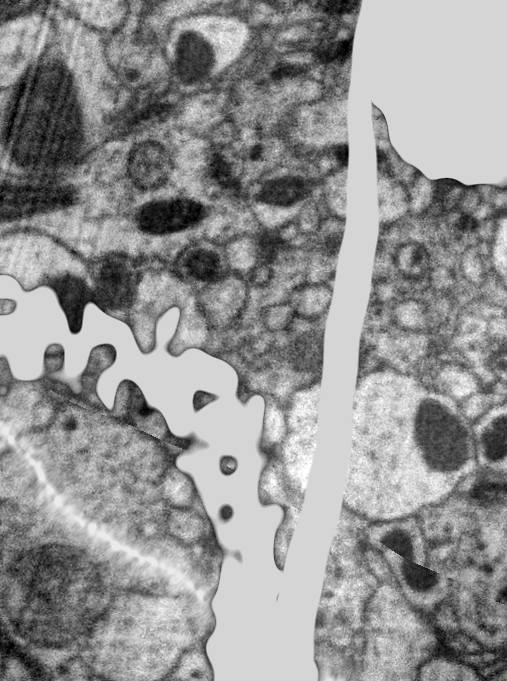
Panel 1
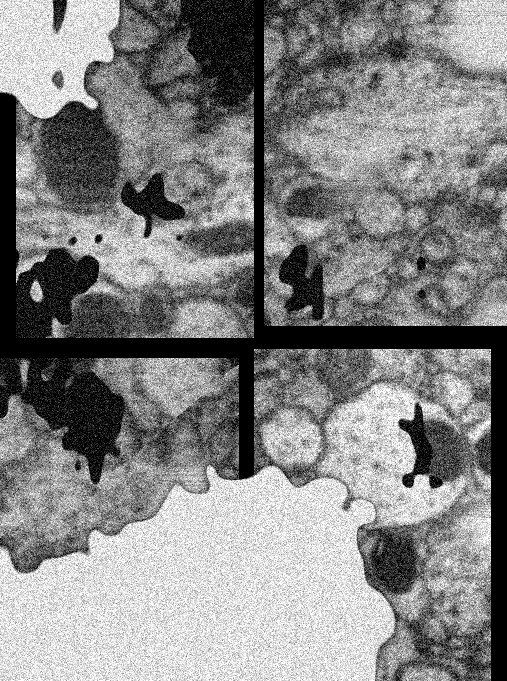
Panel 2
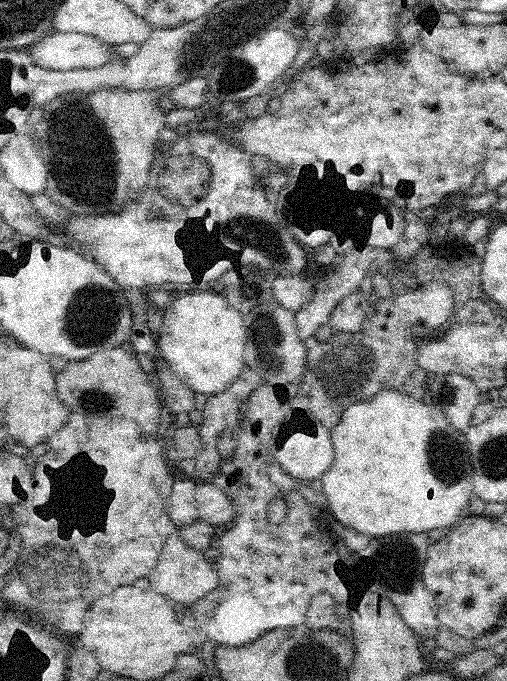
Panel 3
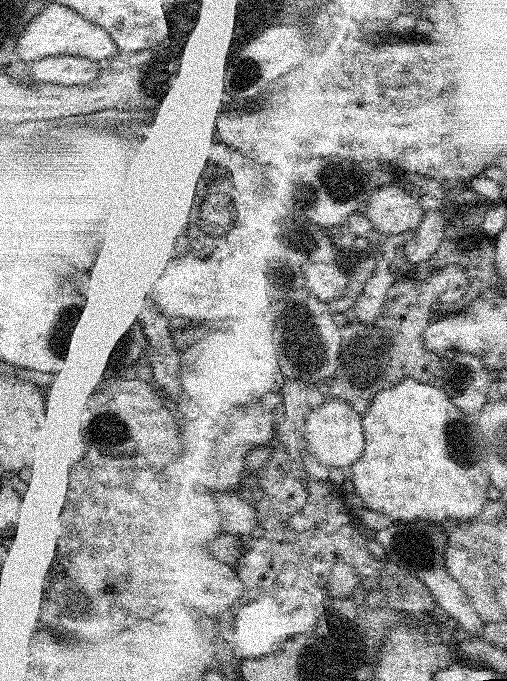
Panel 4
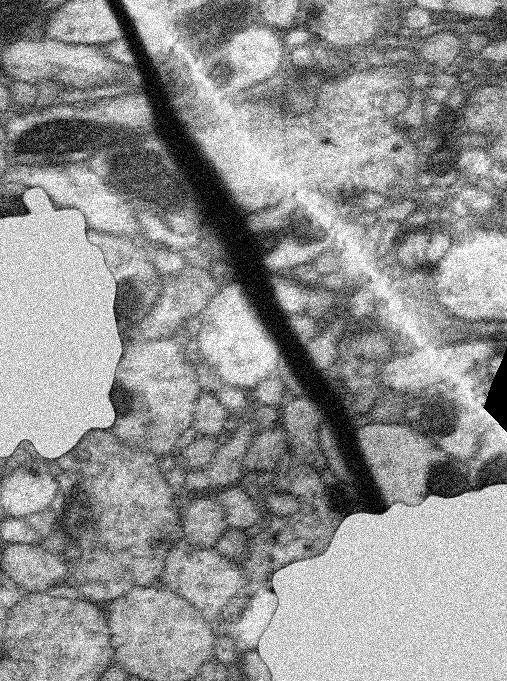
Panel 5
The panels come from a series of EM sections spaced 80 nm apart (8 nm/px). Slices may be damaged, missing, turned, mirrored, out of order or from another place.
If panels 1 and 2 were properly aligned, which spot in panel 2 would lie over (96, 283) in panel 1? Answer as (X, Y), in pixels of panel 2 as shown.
(131, 306)

